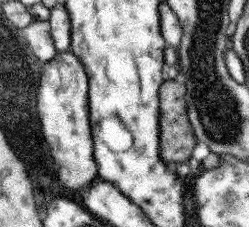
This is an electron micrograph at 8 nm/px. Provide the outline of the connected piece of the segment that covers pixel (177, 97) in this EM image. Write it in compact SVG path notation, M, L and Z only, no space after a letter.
M179 79L163 81L159 87L158 152L165 163L187 163L195 134L187 118L185 89Z

